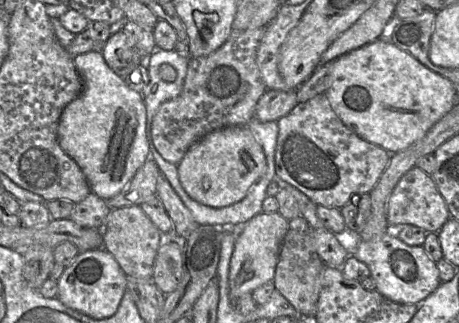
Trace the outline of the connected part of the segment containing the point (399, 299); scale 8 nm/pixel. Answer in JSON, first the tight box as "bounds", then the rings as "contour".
{"bounds":[339,229,441,304],"contour":[[[346,229],[339,234],[339,242],[370,270],[370,277],[378,291],[385,298],[400,304],[420,304],[432,294],[441,283],[437,263],[435,263],[422,246],[409,246],[402,242],[393,230],[379,239],[363,241],[355,231]]]}

